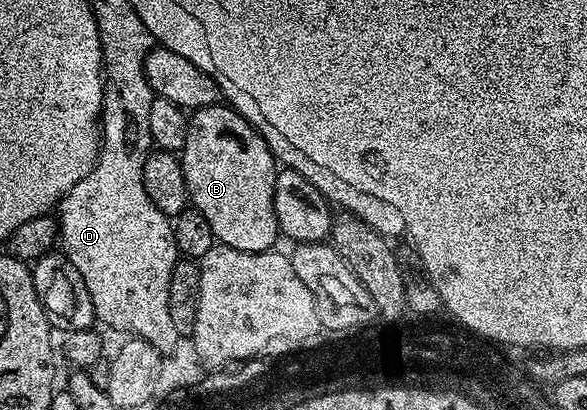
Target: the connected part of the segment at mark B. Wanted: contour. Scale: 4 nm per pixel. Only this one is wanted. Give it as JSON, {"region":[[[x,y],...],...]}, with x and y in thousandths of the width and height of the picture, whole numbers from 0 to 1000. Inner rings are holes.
{"region":[[[382,251],[336,266],[322,283],[317,349],[303,376],[317,427],[320,488],[358,544],[363,580],[405,612],[453,617],[479,576],[467,524],[474,395],[438,315]]]}

